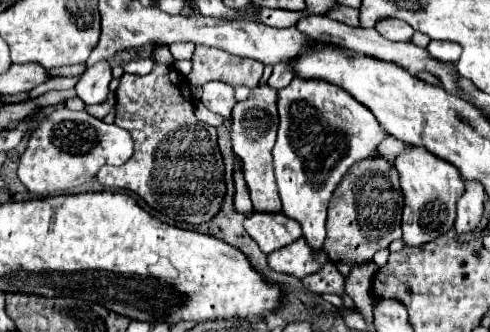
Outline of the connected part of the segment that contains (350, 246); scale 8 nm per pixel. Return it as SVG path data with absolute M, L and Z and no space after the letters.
M368 157L358 161L358 165L350 167L350 173L340 181L338 189L334 191L334 197L330 199L328 207L328 221L326 221L326 243L324 251L332 263L368 263L372 261L374 253L380 249L386 249L392 241L402 237L400 221L402 221L402 207L404 207L404 195L398 181L398 171L384 159L384 157Z

